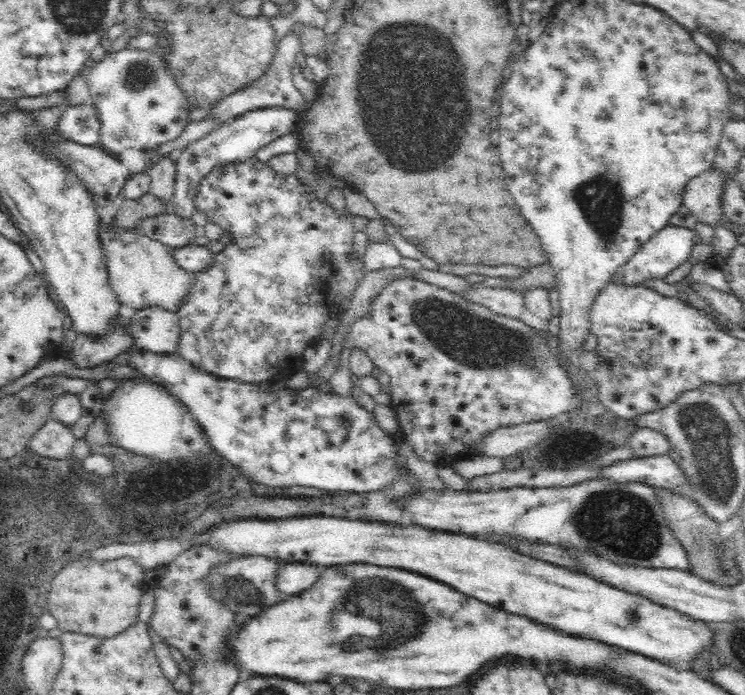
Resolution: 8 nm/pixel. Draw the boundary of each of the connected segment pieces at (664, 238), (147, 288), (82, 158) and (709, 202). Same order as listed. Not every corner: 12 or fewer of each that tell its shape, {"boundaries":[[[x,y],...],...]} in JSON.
{"boundaries":[[[666,226],[622,268],[664,279],[692,257],[696,231]],[[99,220],[122,304],[176,312],[191,273],[137,228]],[[41,133],[22,143],[75,174],[98,216],[130,175],[100,147]],[[709,169],[684,188],[682,205],[714,227],[724,178]]]}

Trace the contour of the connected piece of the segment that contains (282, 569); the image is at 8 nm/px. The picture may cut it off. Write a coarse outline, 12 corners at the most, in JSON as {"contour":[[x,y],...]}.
{"contour":[[277,566],[276,592],[292,596],[310,588],[314,566]]}

